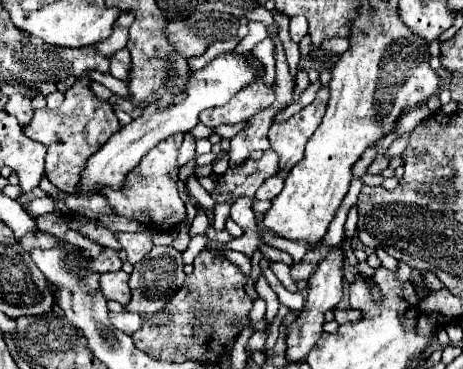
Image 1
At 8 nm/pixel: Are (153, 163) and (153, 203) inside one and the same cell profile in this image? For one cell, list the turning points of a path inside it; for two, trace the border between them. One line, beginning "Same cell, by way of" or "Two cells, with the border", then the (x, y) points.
Same cell, by way of (153, 184)

